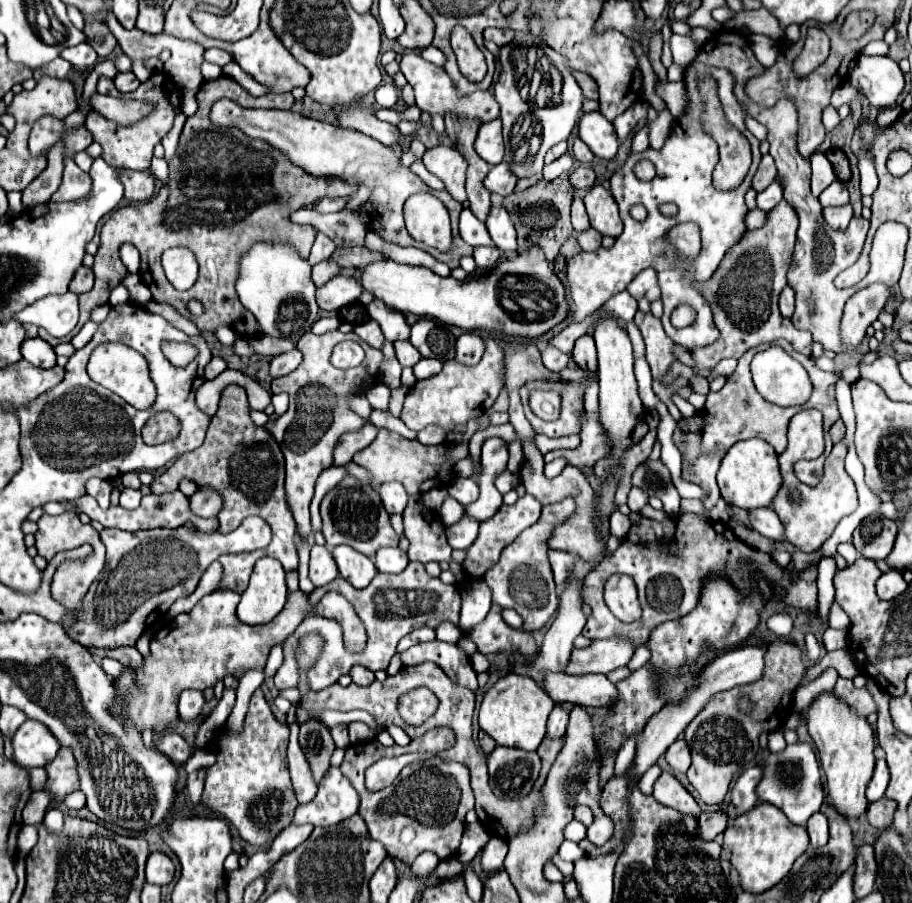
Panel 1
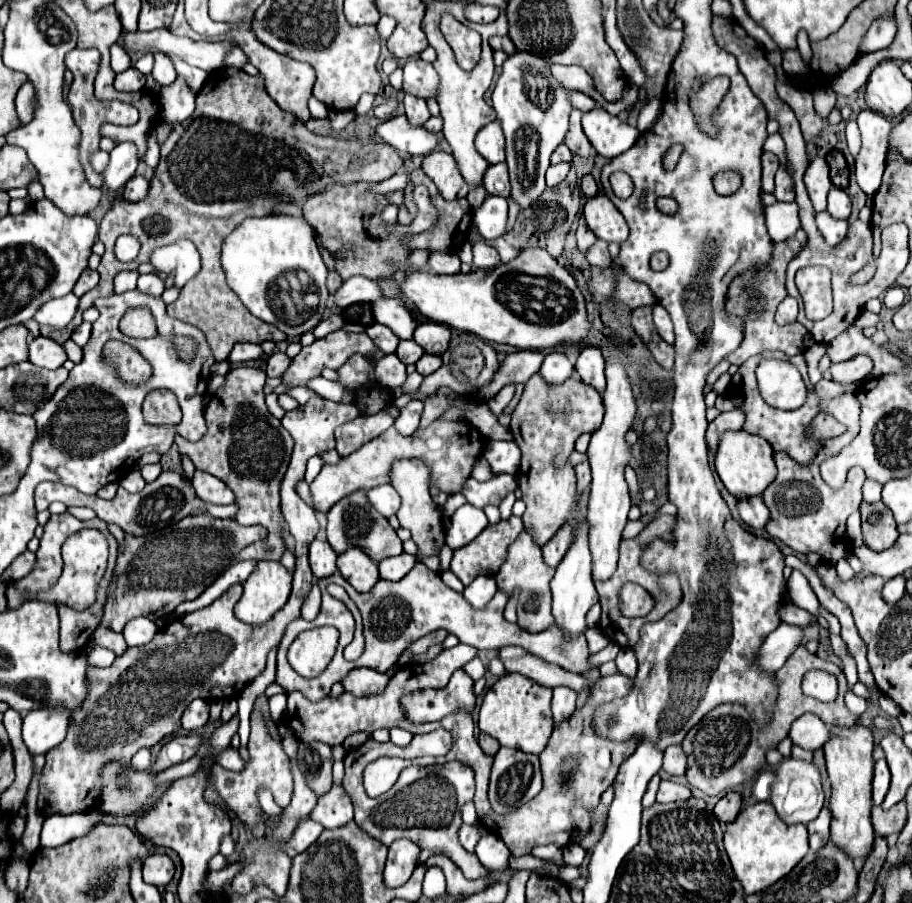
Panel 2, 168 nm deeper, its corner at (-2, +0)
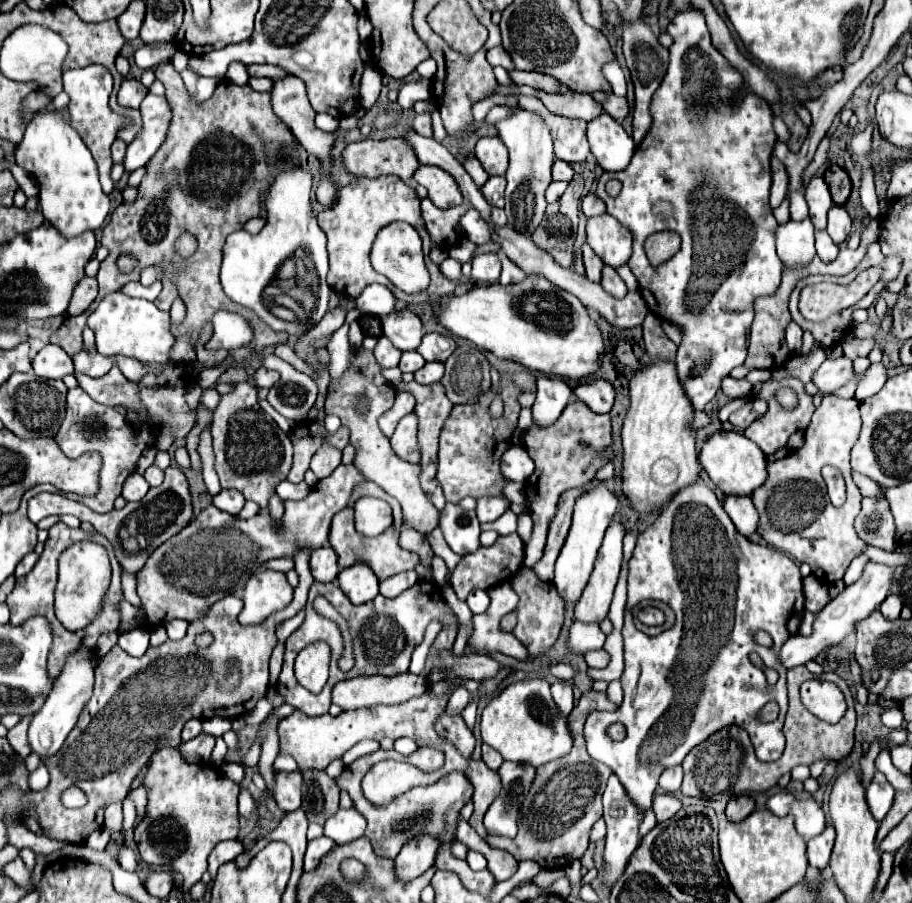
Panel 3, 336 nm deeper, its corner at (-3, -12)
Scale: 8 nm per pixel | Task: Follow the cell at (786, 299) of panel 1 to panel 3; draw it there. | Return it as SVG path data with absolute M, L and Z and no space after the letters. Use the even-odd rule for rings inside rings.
M789 322L789 326L785 328L785 340L787 340L787 346L793 354L799 354L801 336L803 336L803 330L795 322Z

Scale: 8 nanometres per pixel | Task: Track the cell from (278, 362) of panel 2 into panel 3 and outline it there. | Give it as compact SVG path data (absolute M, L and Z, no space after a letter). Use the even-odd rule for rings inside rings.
M259 368L253 376L253 382L257 388L271 388L277 380L279 380L279 374L273 370L265 370L265 368Z

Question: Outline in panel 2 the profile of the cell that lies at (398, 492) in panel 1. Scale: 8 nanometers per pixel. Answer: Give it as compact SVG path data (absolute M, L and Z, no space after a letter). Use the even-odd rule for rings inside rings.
M382 484L382 486L370 488L370 490L366 492L366 496L368 496L368 502L370 502L384 518L390 518L392 514L396 514L398 504L400 504L400 496L398 496L398 492L396 492L390 484Z

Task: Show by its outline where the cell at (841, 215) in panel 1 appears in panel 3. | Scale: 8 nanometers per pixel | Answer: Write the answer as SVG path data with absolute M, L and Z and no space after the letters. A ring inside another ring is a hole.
M817 230L815 232L815 248L817 248L817 254L823 262L831 262L837 258L837 252L839 252L839 246L831 240L831 236L827 236L825 230Z

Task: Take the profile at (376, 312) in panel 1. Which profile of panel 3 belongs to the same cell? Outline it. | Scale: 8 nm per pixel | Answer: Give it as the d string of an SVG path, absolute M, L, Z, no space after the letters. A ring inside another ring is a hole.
M411 310L391 312L381 322L383 336L387 336L399 350L417 350L423 338L423 326L417 314Z

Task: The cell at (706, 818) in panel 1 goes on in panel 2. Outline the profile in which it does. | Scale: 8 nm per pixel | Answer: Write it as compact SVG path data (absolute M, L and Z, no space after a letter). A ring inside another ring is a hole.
M728 792L724 798L718 800L714 814L724 824L724 822L732 822L738 816L740 808L742 808L742 796L738 792Z

